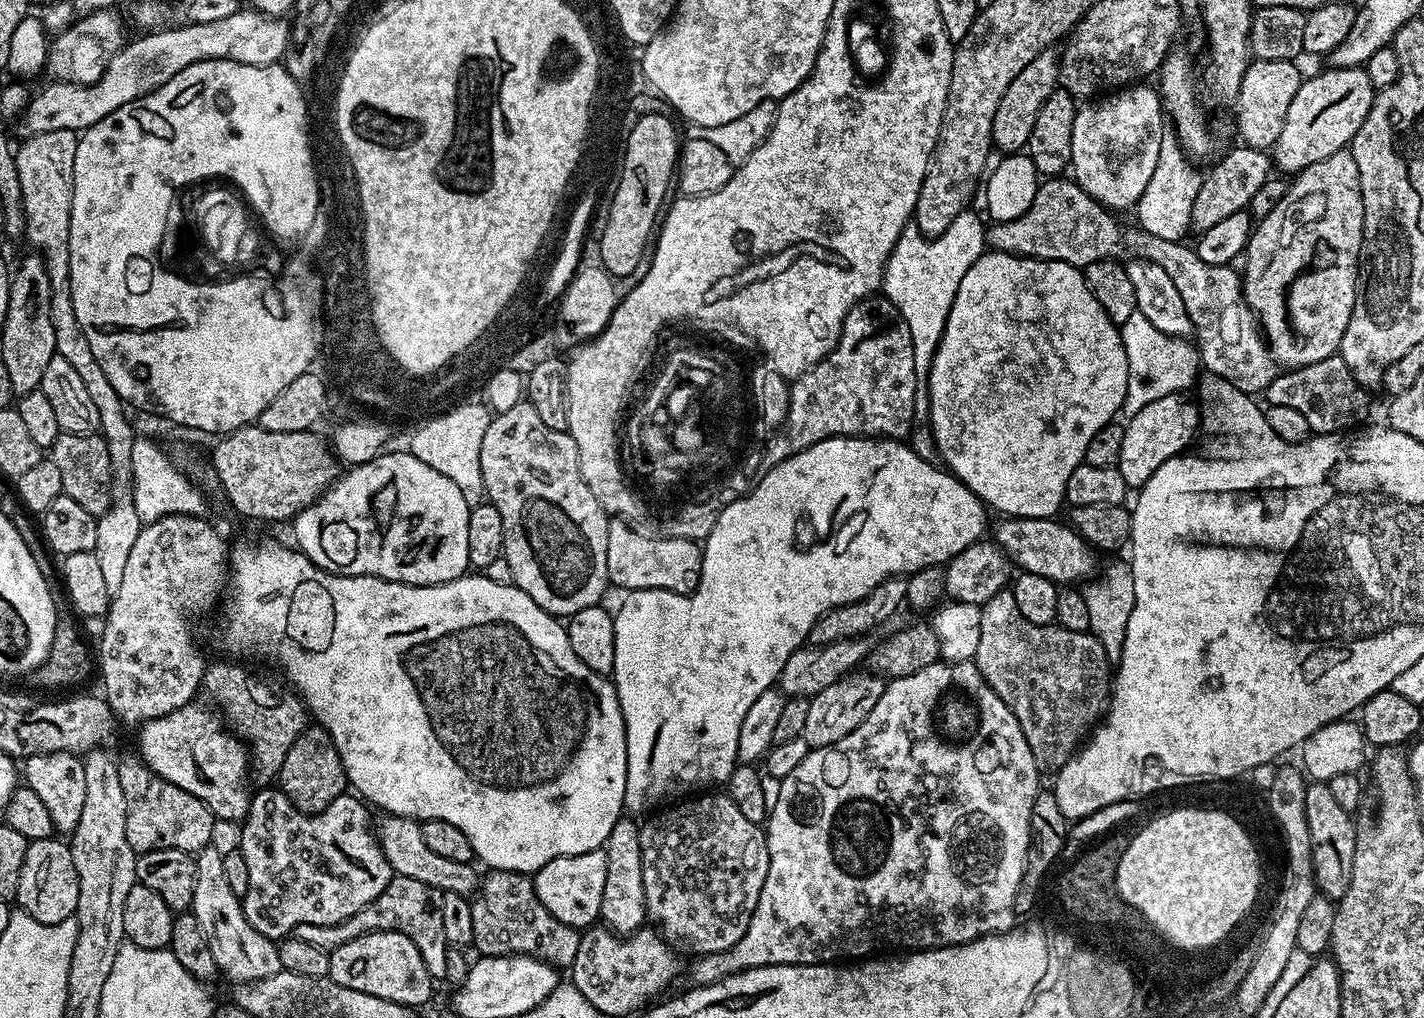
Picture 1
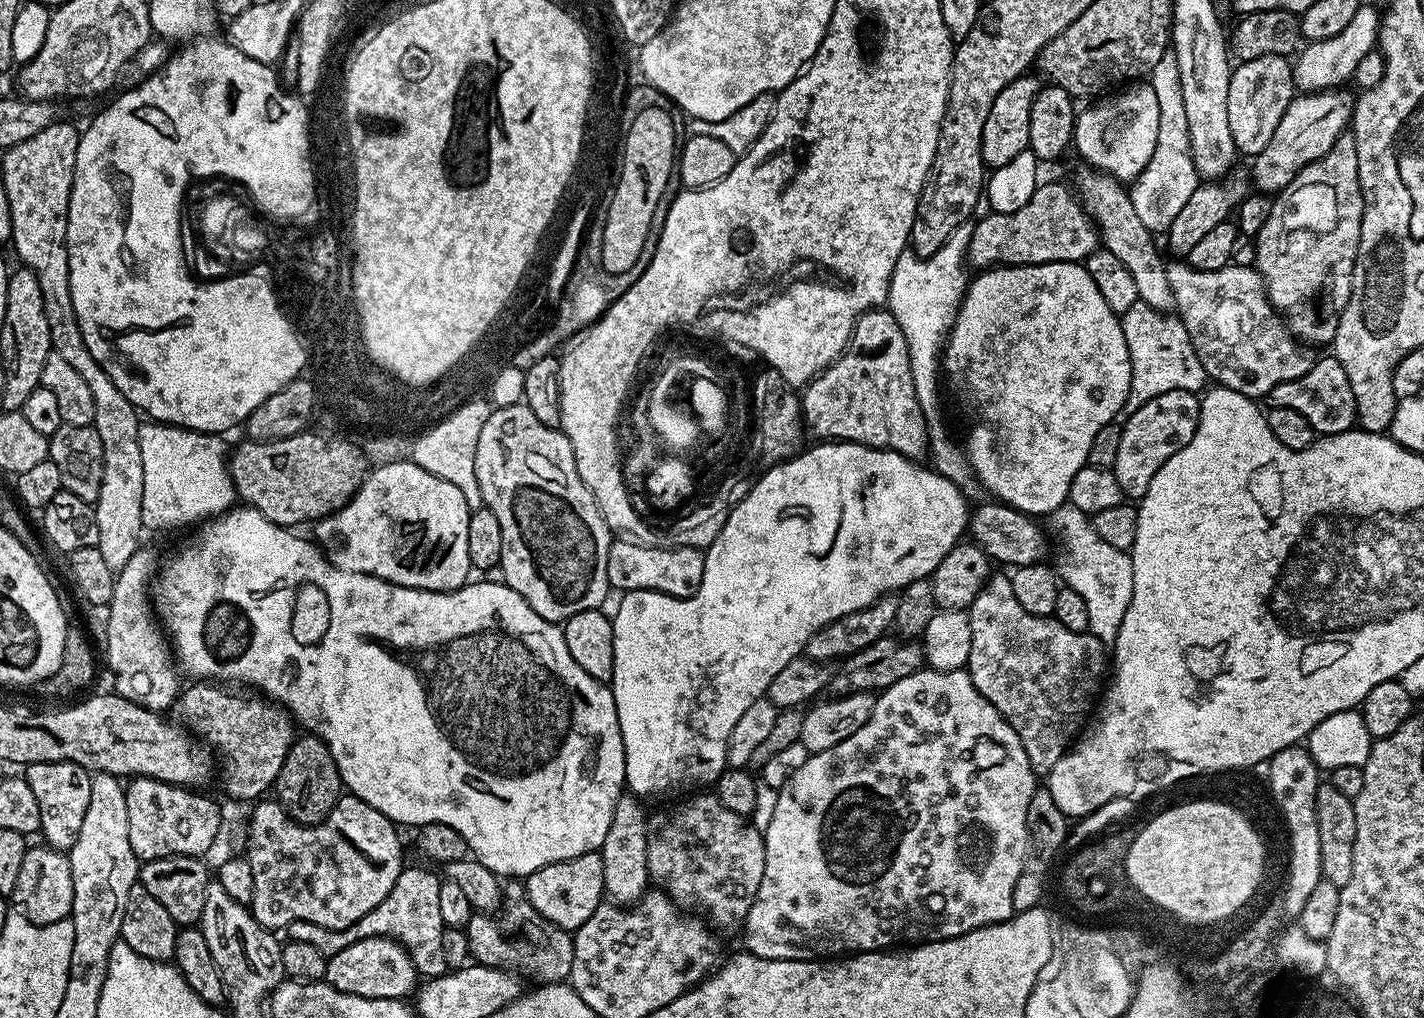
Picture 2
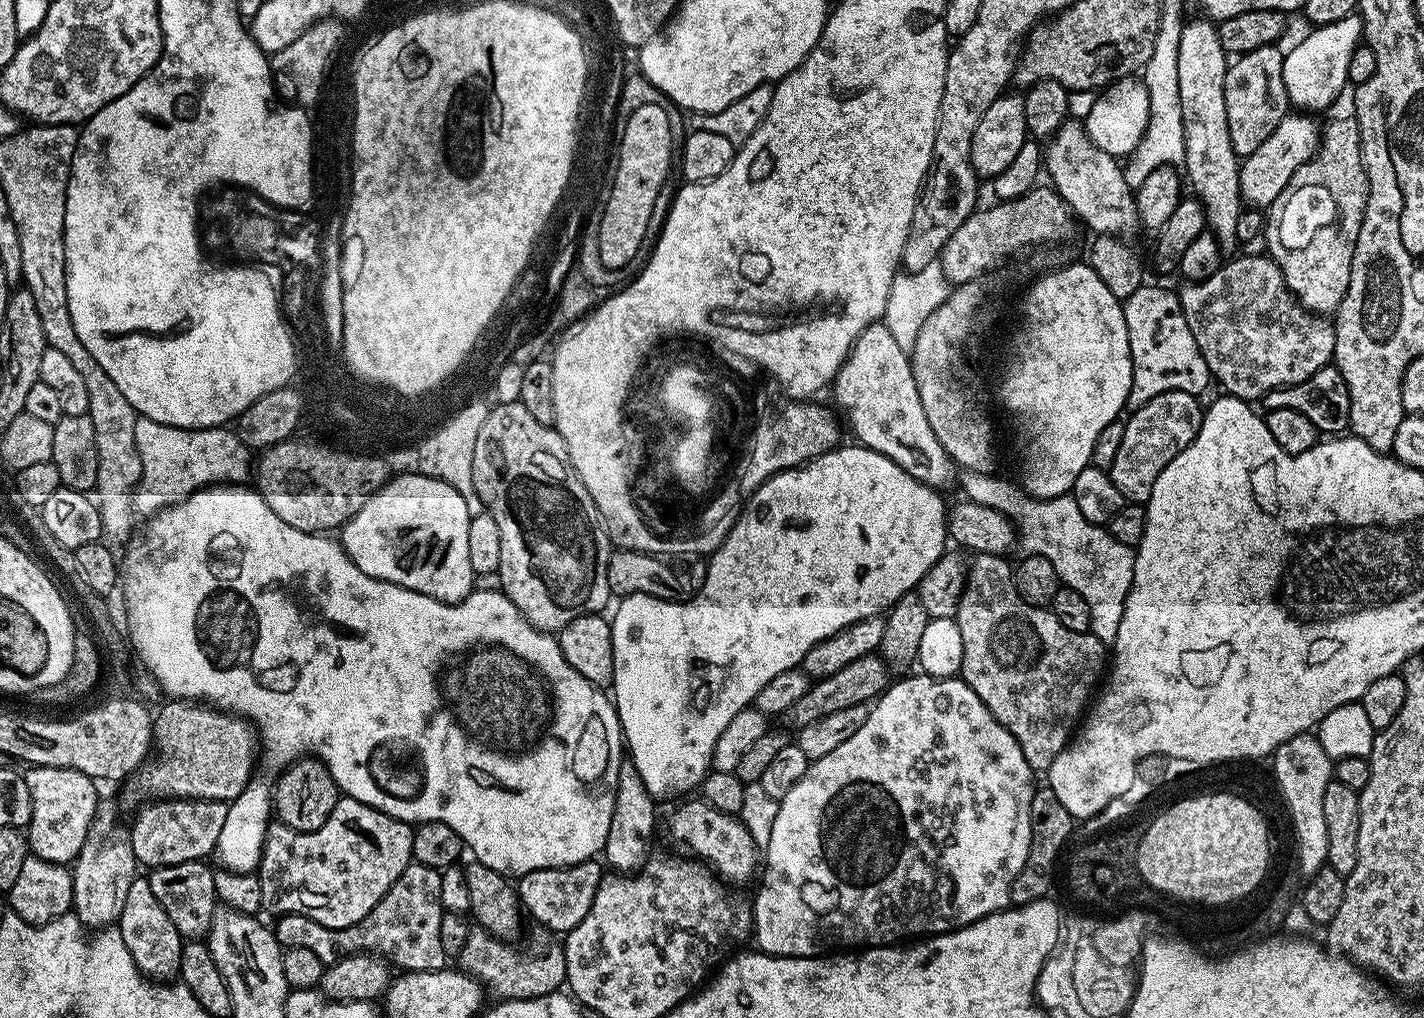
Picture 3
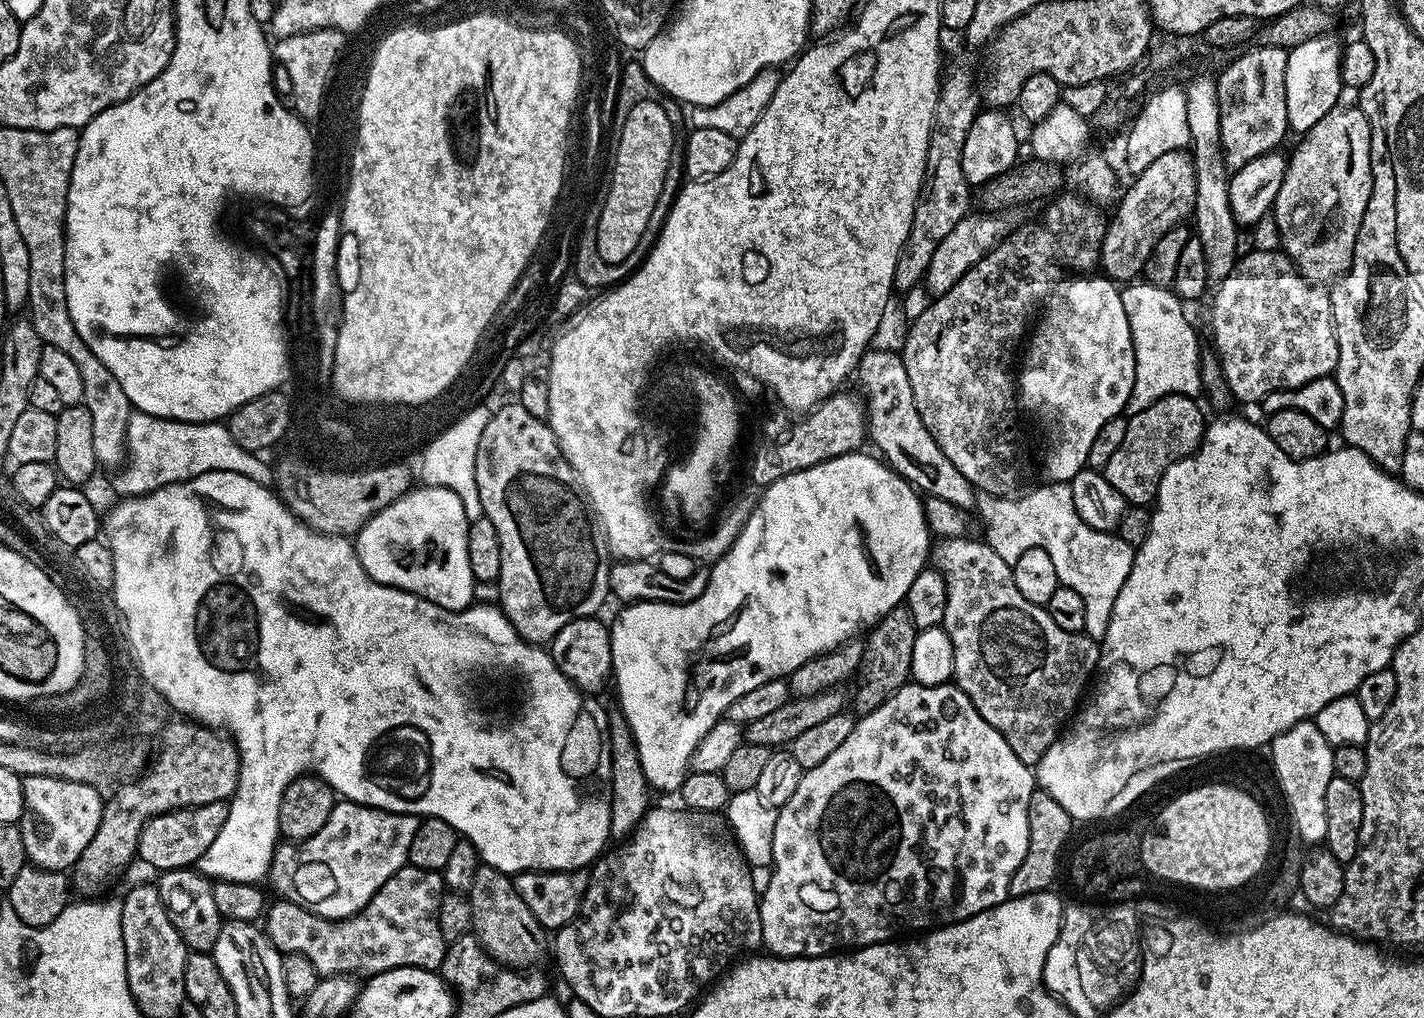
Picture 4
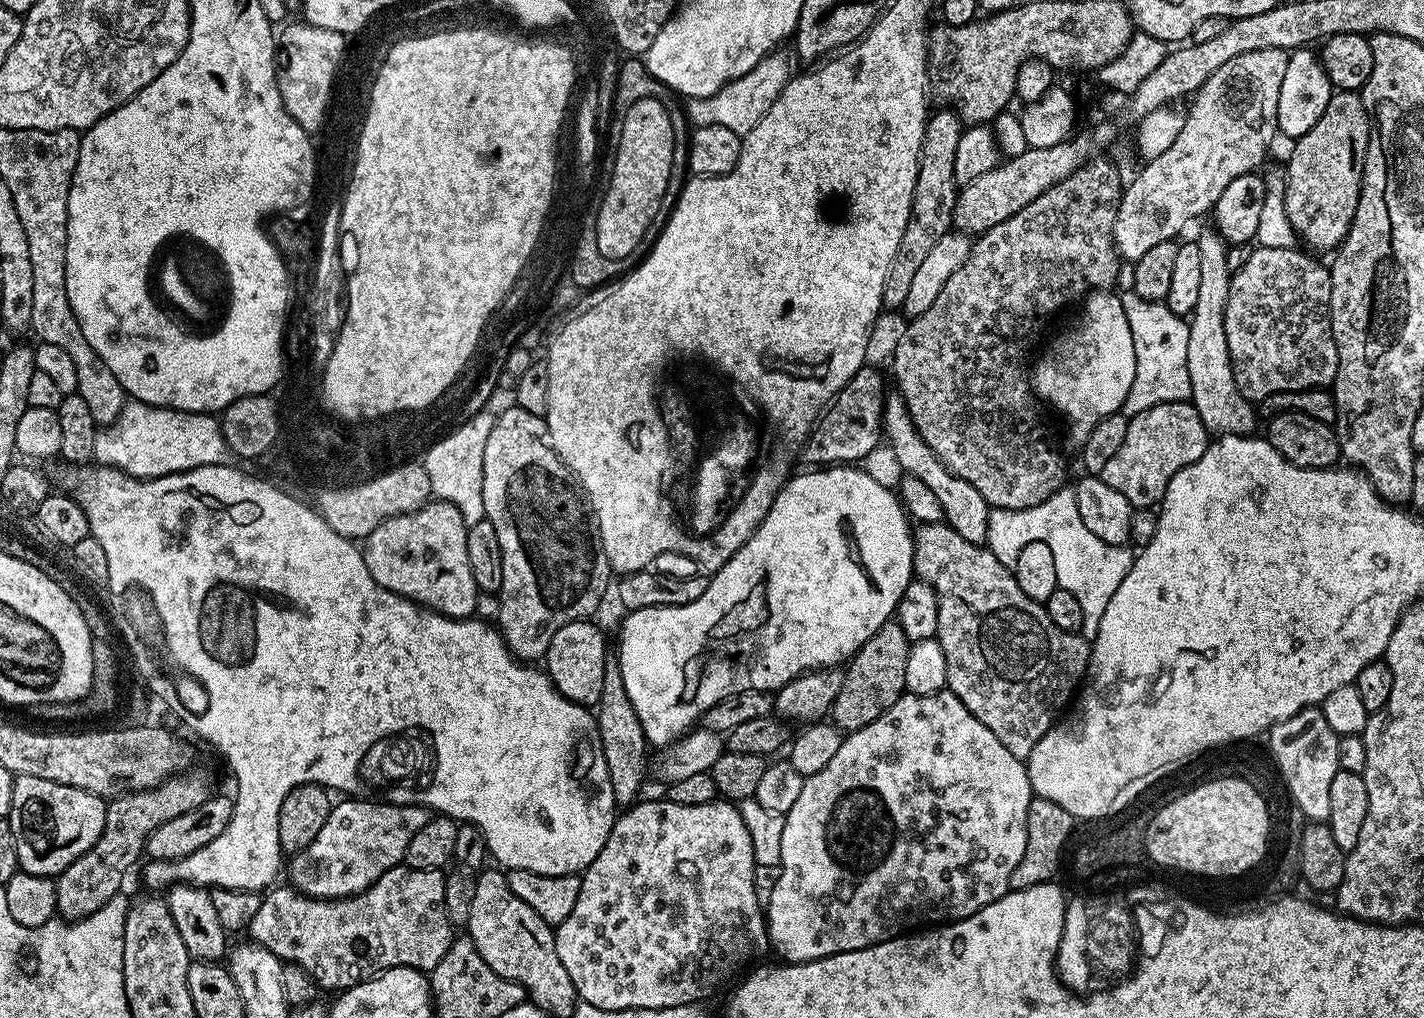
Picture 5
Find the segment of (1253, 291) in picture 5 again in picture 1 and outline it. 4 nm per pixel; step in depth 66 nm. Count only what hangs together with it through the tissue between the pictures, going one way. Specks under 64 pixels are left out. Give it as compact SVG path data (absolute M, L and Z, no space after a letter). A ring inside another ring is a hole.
M1133 226L1128 232L1128 256L1158 262L1162 270L1178 286L1178 294L1182 294L1182 302L1186 302L1186 314L1190 314L1190 322L1194 329L1194 343L1200 354L1200 362L1205 373L1226 378L1238 390L1249 394L1263 393L1264 389L1274 382L1278 374L1278 365L1272 352L1268 348L1268 341L1264 339L1264 333L1256 319L1252 308L1244 300L1244 286L1241 273L1236 272L1227 264L1207 264L1198 258L1195 247L1185 245L1179 240L1166 241L1156 238L1153 234L1141 231L1139 227Z

